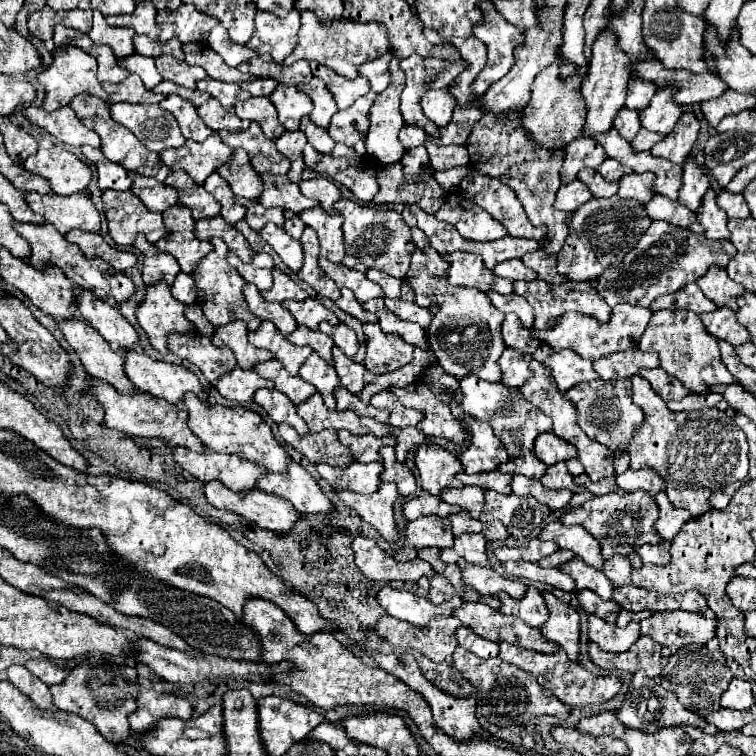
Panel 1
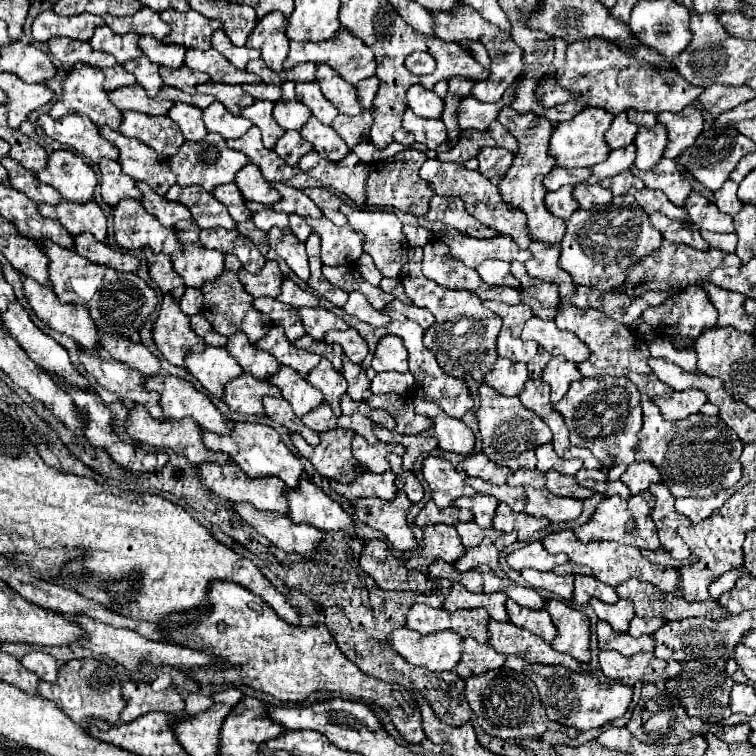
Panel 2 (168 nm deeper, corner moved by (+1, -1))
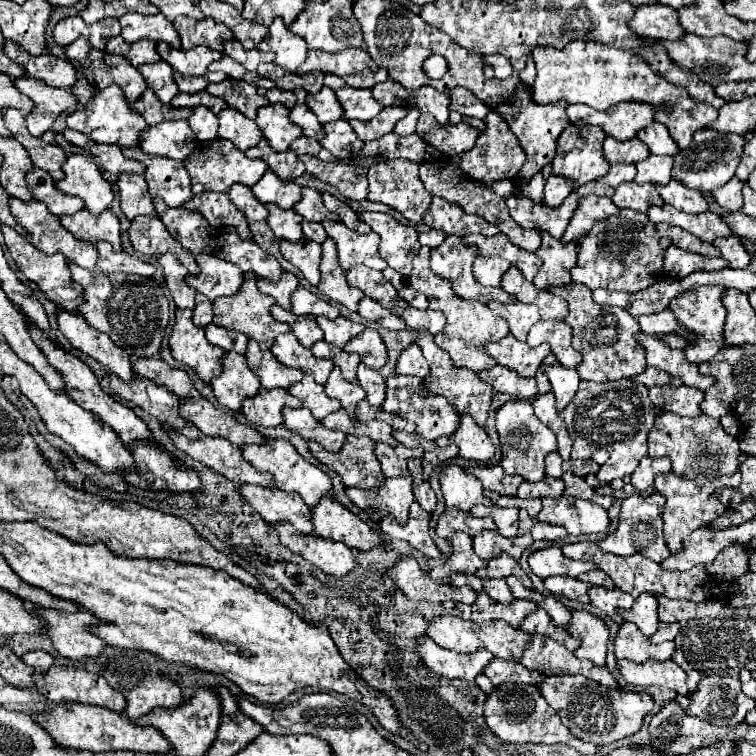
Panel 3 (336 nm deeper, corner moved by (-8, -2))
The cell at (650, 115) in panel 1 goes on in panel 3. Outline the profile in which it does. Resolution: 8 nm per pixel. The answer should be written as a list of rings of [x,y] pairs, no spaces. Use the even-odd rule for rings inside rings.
[[[647,156],[643,162],[637,164],[635,182],[653,182],[653,184],[667,184],[671,180],[673,156]]]

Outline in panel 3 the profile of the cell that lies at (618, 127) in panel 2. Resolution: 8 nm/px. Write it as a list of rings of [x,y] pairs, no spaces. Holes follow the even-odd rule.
[[[607,136],[605,142],[603,142],[603,152],[605,152],[605,158],[611,164],[617,164],[617,162],[633,162],[633,164],[637,164],[639,160],[649,156],[649,148],[639,138],[619,142],[613,136]]]

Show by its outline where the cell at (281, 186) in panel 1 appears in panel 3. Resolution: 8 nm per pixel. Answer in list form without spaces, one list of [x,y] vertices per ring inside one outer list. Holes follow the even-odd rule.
[[[303,188],[301,194],[303,194],[303,198],[293,206],[293,210],[297,214],[301,214],[305,220],[311,220],[311,222],[323,222],[323,220],[331,218],[327,208],[323,206],[321,192],[317,192],[313,188]]]

